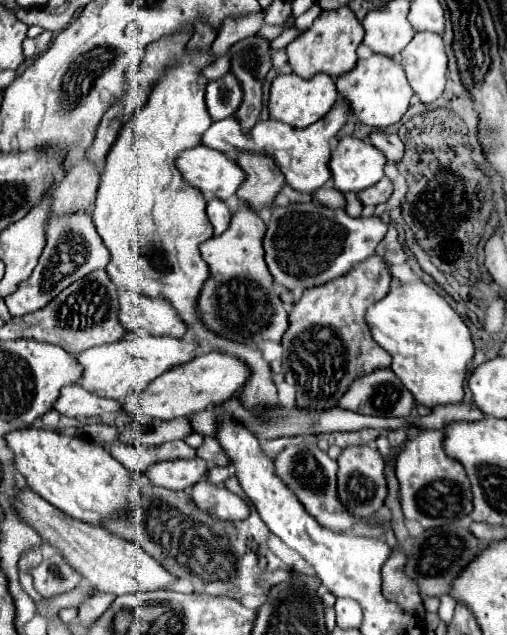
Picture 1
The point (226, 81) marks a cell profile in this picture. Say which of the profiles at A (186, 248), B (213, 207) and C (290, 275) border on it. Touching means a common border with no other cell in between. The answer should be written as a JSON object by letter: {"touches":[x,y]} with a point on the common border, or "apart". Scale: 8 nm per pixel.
{"A":{"touches":[205,102]},"B":"apart","C":"apart"}

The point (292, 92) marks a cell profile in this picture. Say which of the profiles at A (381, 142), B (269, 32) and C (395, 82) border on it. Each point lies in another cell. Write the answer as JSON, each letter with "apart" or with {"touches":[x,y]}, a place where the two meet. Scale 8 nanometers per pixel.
{"A":"apart","B":"apart","C":{"touches":[336,90]}}

